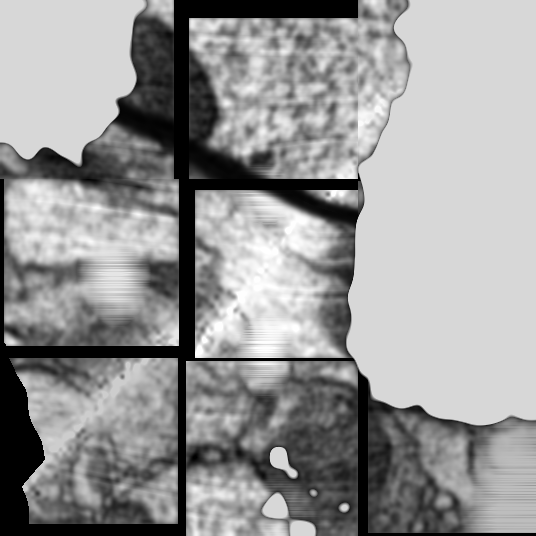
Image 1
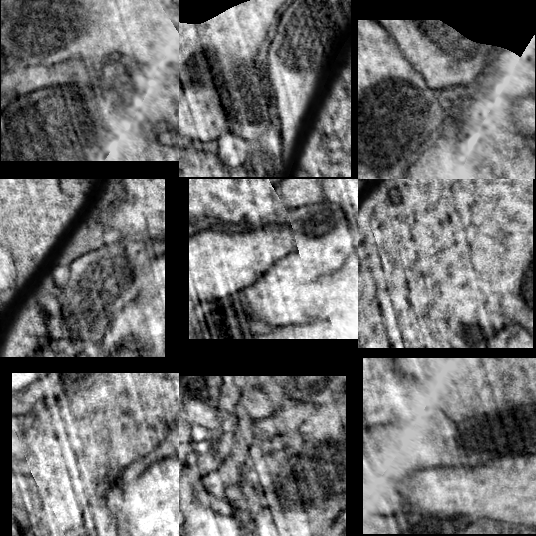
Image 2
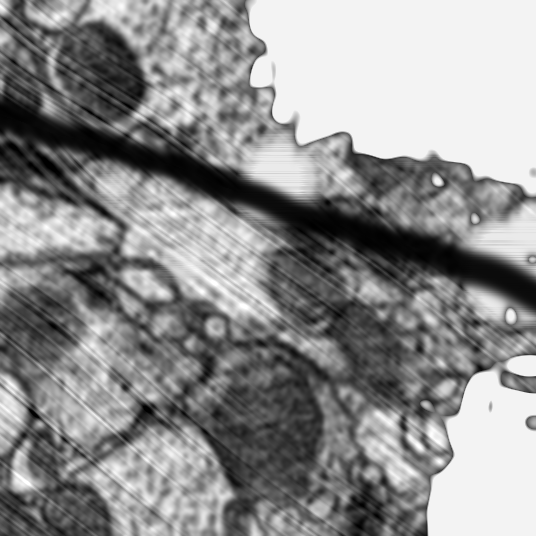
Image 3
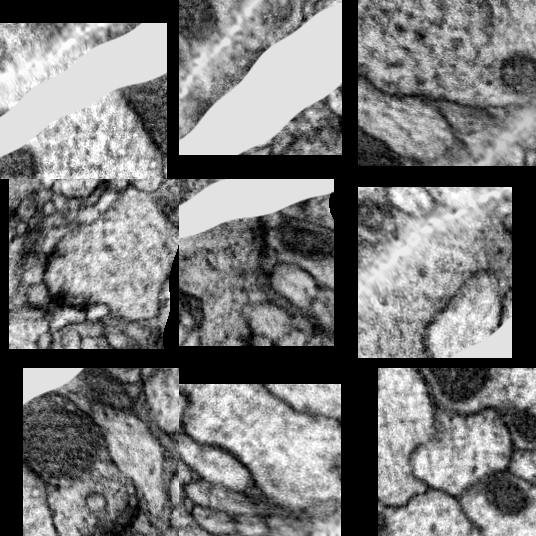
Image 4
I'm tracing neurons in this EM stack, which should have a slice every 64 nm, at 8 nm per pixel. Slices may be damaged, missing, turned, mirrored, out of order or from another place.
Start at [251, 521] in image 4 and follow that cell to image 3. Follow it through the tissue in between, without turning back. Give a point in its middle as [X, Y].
[192, 343]

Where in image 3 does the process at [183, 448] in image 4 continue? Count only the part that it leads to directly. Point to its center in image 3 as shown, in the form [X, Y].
[151, 285]

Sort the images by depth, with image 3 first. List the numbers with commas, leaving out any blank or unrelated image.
3, 1, 2, 4

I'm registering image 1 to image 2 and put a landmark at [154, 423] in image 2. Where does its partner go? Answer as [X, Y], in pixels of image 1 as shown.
[66, 338]

